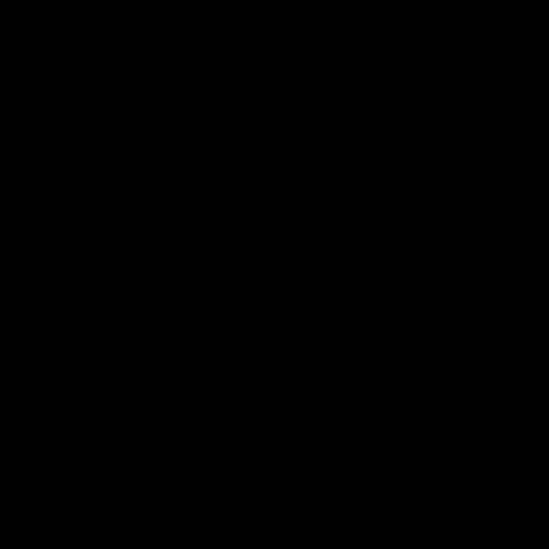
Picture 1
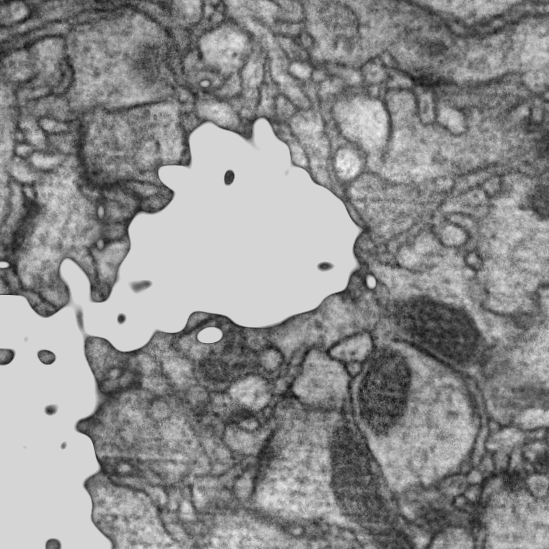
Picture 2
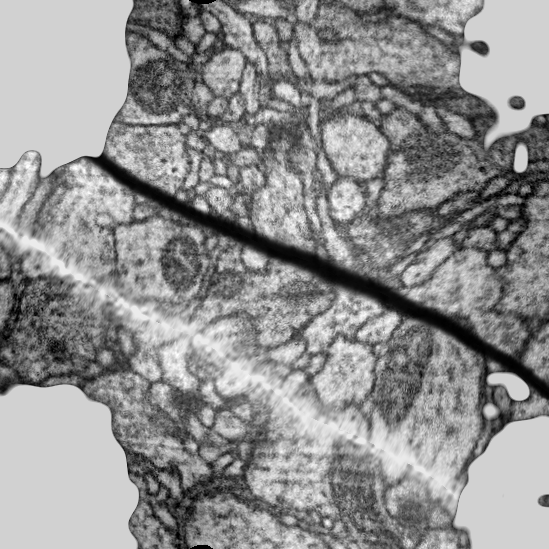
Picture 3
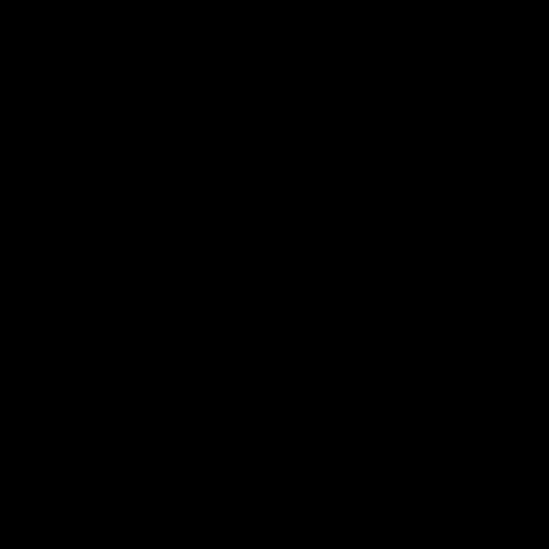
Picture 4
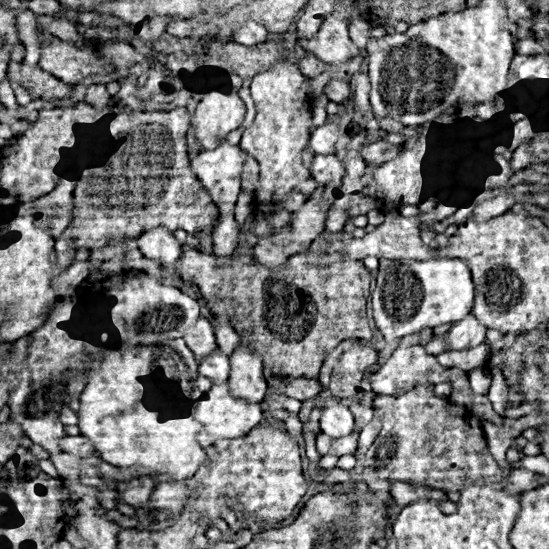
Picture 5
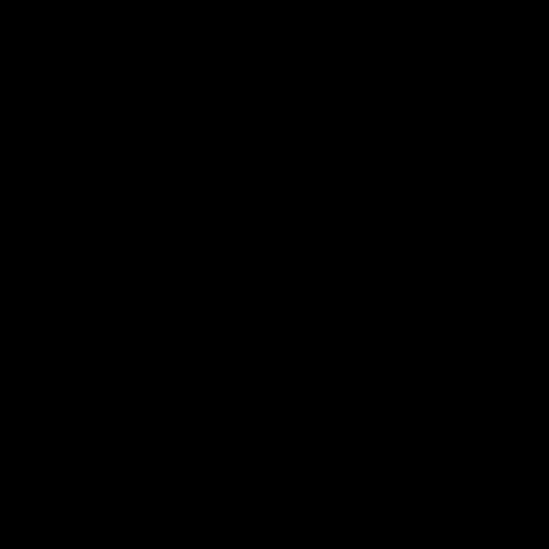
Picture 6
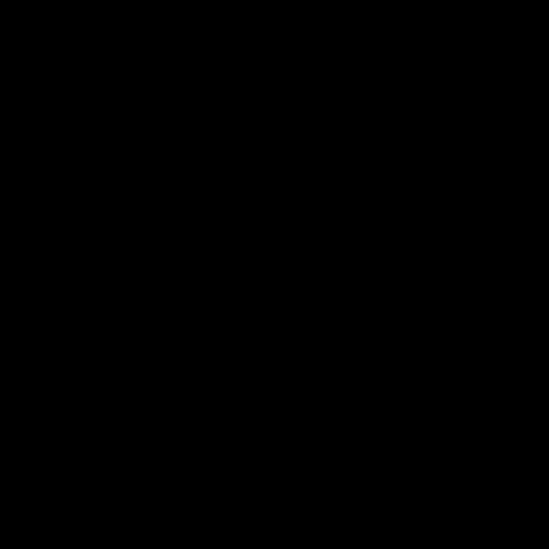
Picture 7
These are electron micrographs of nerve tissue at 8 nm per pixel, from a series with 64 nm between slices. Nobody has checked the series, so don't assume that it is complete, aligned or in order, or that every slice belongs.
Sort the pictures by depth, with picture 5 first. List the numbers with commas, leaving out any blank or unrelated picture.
5, 3, 2

